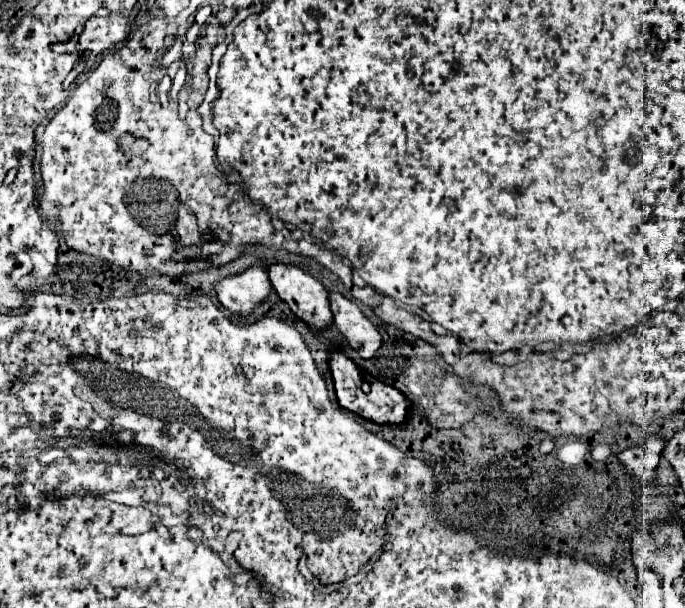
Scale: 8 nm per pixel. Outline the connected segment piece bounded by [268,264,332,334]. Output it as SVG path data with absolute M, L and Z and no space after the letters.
M286 264L270 266L268 276L276 294L302 322L308 324L310 332L320 334L332 326L328 292L318 280L304 270Z

